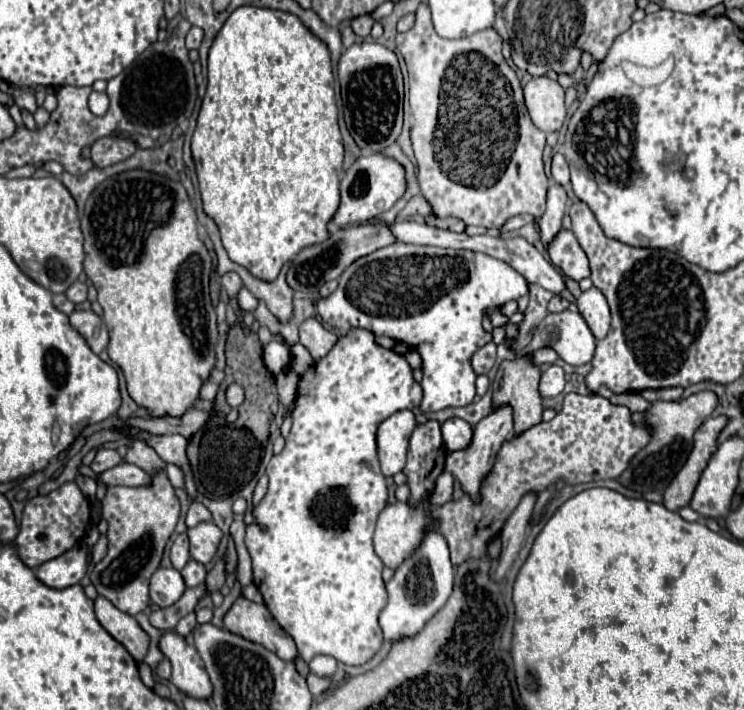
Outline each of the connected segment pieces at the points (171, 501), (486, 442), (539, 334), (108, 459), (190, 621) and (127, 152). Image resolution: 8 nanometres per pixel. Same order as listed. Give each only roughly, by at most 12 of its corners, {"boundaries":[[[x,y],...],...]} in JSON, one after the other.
{"boundaries":[[[165,470],[107,488],[109,550],[89,578],[135,616],[179,520]],[[509,404],[473,426],[467,448],[449,452],[445,470],[479,500],[497,450],[513,434]],[[577,310],[547,314],[531,350],[587,364],[595,338]],[[99,448],[91,470],[99,474],[121,462],[117,450]],[[195,612],[181,618],[175,632],[187,636],[195,628]],[[109,136],[91,146],[91,160],[107,168],[127,160],[135,142]]]}

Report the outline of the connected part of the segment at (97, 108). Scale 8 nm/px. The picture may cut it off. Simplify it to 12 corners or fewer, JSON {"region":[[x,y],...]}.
{"region":[[91,92],[89,110],[103,116],[109,108],[105,92]]}

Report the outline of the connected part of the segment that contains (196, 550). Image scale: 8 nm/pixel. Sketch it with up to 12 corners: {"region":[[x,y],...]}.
{"region":[[213,522],[187,530],[191,558],[207,564],[223,538]]}

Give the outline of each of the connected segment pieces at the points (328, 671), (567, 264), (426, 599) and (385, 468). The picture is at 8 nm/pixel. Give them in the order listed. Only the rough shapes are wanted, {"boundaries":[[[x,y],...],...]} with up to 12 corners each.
{"boundaries":[[[315,656],[309,670],[315,676],[331,678],[337,660],[331,656]],[[571,230],[549,242],[551,264],[573,280],[591,274]],[[433,524],[387,582],[385,640],[421,632],[447,602],[453,564]],[[399,410],[377,428],[381,472],[405,466],[417,426],[411,410]]]}

